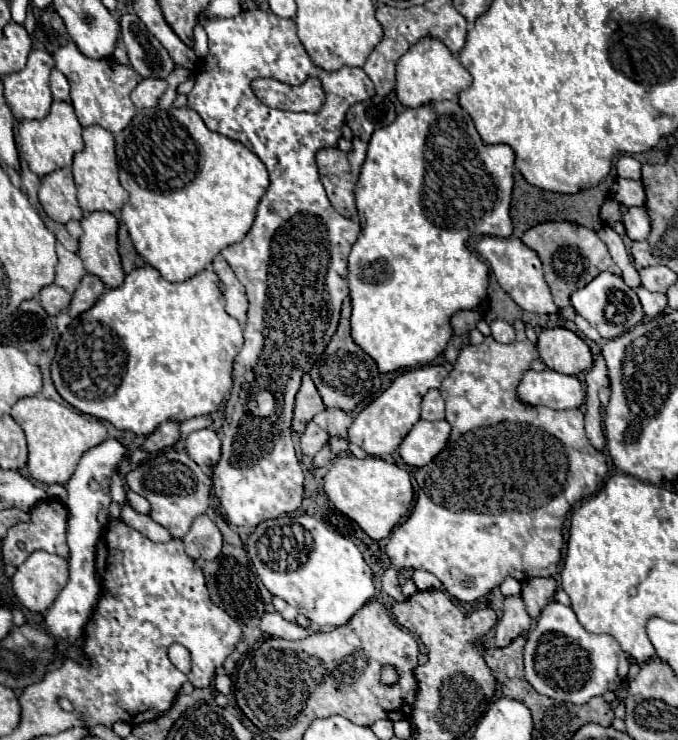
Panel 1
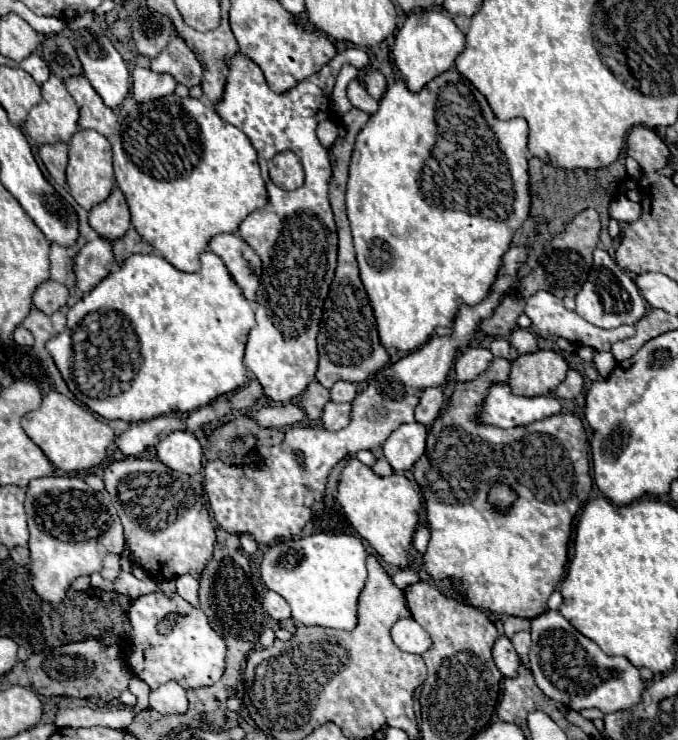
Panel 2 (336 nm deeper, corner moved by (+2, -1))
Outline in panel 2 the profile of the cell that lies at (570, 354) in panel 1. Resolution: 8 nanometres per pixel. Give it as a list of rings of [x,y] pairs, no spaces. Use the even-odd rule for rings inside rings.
[[[537,350],[519,356],[511,364],[509,386],[517,394],[551,394],[567,376],[567,360],[553,350]]]

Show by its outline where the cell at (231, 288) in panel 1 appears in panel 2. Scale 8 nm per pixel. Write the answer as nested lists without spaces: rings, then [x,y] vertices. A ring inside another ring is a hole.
[[[219,234],[209,242],[209,250],[215,252],[227,266],[233,282],[241,288],[243,296],[253,304],[259,274],[261,274],[261,260],[259,256],[235,234]]]

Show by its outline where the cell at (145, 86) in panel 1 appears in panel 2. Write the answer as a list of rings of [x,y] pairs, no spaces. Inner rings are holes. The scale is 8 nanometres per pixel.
[[[135,66],[131,72],[133,78],[133,98],[137,102],[149,102],[173,94],[177,82],[169,74],[157,74],[151,68]]]

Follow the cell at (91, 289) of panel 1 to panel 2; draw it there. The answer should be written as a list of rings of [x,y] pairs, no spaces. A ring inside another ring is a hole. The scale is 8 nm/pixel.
[[[105,238],[87,242],[73,260],[77,288],[81,292],[89,292],[111,272],[111,268],[113,268],[111,242]]]

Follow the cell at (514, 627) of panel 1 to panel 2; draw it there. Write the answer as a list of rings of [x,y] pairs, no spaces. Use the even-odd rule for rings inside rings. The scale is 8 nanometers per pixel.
[[[499,636],[493,646],[493,660],[503,676],[517,676],[519,656],[507,636]]]

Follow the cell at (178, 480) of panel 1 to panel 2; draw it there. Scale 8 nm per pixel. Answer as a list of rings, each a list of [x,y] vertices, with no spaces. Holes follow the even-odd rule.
[[[127,458],[105,468],[105,488],[117,500],[117,514],[133,554],[149,576],[173,578],[181,574],[201,576],[215,544],[215,528],[205,510],[203,484],[171,470],[161,460]]]

